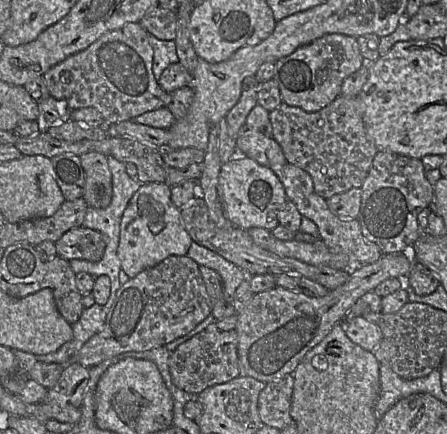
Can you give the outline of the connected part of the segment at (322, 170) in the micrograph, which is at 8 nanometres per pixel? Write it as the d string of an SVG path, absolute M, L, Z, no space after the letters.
M340 95L321 110L311 113L282 101L269 117L272 138L280 145L287 162L312 177L319 196L327 200L352 188L361 189L378 150L367 134L358 95L352 98Z

